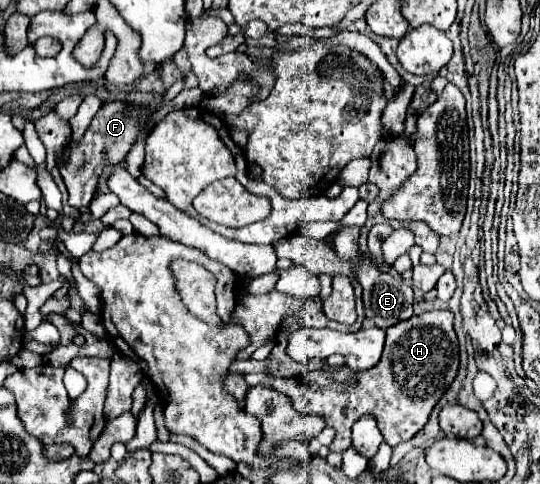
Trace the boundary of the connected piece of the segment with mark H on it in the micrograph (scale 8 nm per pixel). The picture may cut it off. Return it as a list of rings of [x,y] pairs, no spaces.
[[[434,309],[414,315],[400,325],[392,325],[380,361],[376,367],[356,373],[354,383],[338,383],[330,377],[330,371],[320,369],[301,378],[272,378],[262,385],[288,395],[296,411],[326,417],[326,423],[336,429],[330,451],[340,453],[350,445],[350,427],[366,413],[372,413],[378,419],[386,443],[396,447],[398,443],[412,439],[428,423],[432,409],[456,379],[458,363],[460,353],[458,337],[454,333],[454,315],[450,311]]]

